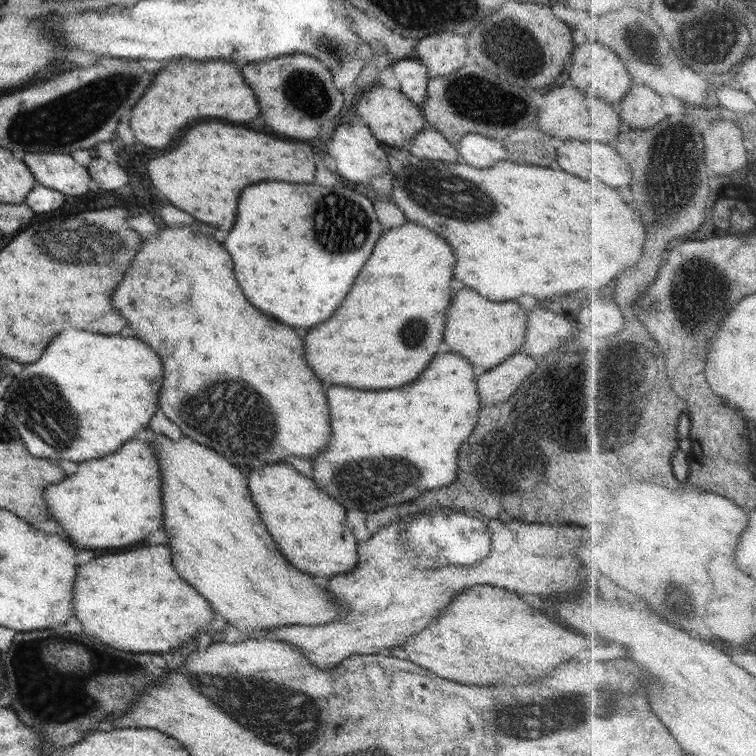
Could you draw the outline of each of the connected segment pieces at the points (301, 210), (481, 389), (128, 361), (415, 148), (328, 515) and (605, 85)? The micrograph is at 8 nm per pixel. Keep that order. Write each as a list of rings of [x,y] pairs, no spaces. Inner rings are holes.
[[[262,182],[242,190],[236,224],[224,240],[224,246],[234,260],[234,274],[244,296],[260,312],[286,326],[312,328],[328,320],[342,304],[380,236],[382,226],[376,220],[372,202],[350,188]]]
[[[516,353],[501,362],[496,368],[478,376],[478,394],[482,404],[506,402],[536,370],[536,362],[526,353]]]
[[[68,328],[48,344],[38,362],[28,364],[26,370],[22,370],[22,374],[18,376],[18,380],[14,378],[10,382],[2,400],[12,412],[7,414],[7,417],[14,423],[16,432],[20,434],[24,446],[32,456],[48,460],[64,458],[72,462],[84,462],[114,454],[124,442],[136,436],[136,430],[148,426],[148,420],[158,408],[160,380],[162,362],[148,344],[136,338],[90,334],[84,330]]]
[[[435,128],[422,129],[405,148],[412,155],[426,160],[442,160],[442,162],[460,162],[456,148]]]
[[[268,464],[260,470],[253,469],[250,472],[248,488],[268,534],[272,536],[280,552],[288,558],[288,562],[292,562],[292,566],[304,570],[310,576],[318,576],[316,580],[322,582],[329,577],[346,574],[356,566],[359,557],[356,552],[356,538],[346,524],[344,506],[340,506],[334,498],[328,498],[328,494],[324,494],[310,478],[298,474],[290,464]]]
[[[580,44],[574,48],[572,58],[576,58],[570,66],[570,80],[574,82],[574,87],[582,90],[582,94],[590,96],[600,96],[608,102],[622,102],[630,94],[634,80],[632,74],[628,72],[628,66],[622,62],[616,50],[604,44]]]

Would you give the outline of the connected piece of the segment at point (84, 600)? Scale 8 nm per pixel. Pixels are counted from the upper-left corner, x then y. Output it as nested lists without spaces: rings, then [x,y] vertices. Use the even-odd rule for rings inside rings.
[[[140,546],[144,548],[98,556],[88,564],[78,564],[72,604],[82,630],[116,650],[170,652],[186,640],[198,638],[202,628],[221,627],[208,601],[176,574],[170,546]]]

